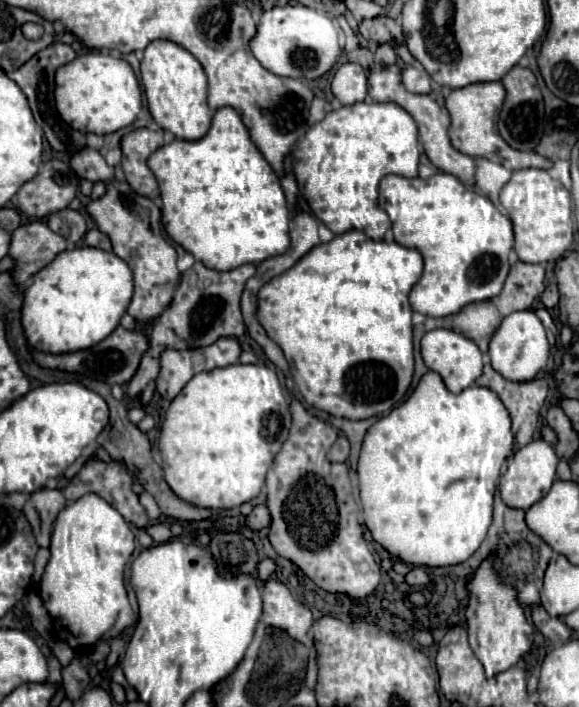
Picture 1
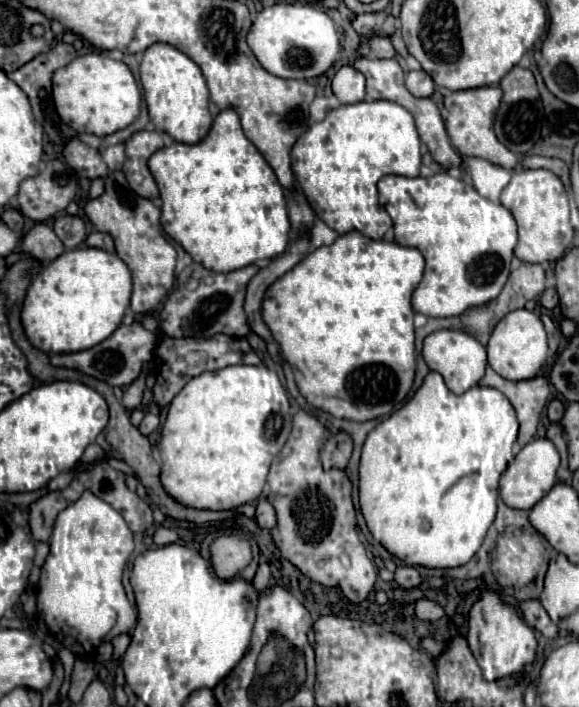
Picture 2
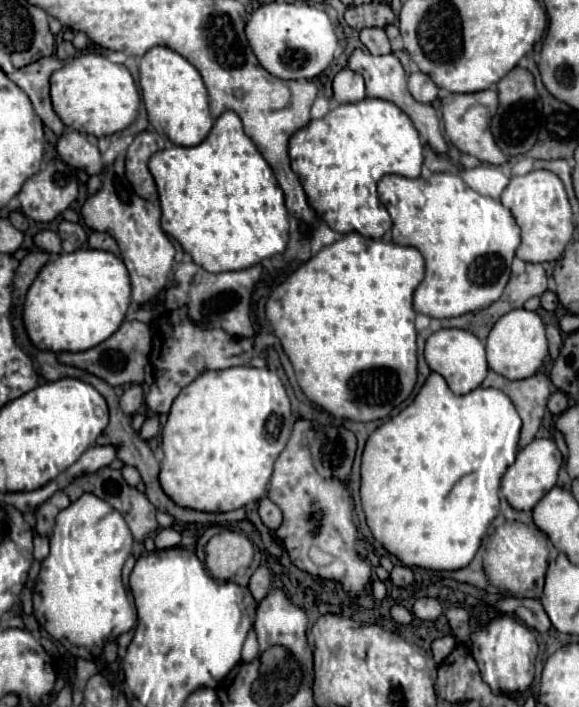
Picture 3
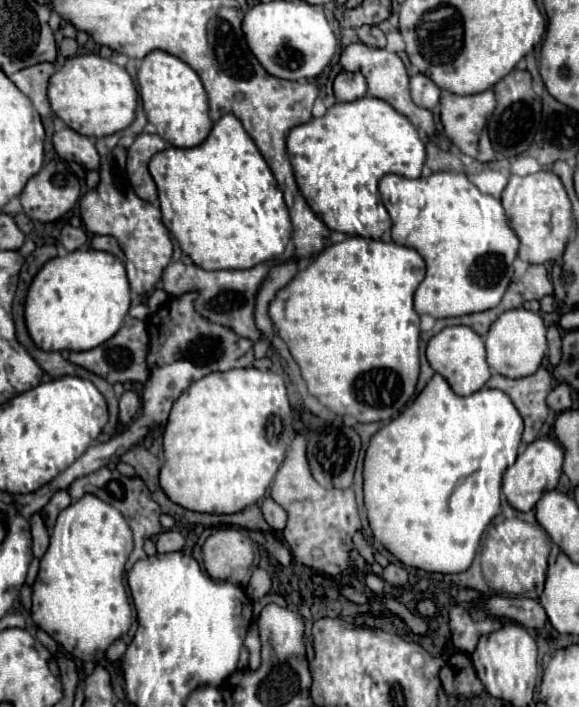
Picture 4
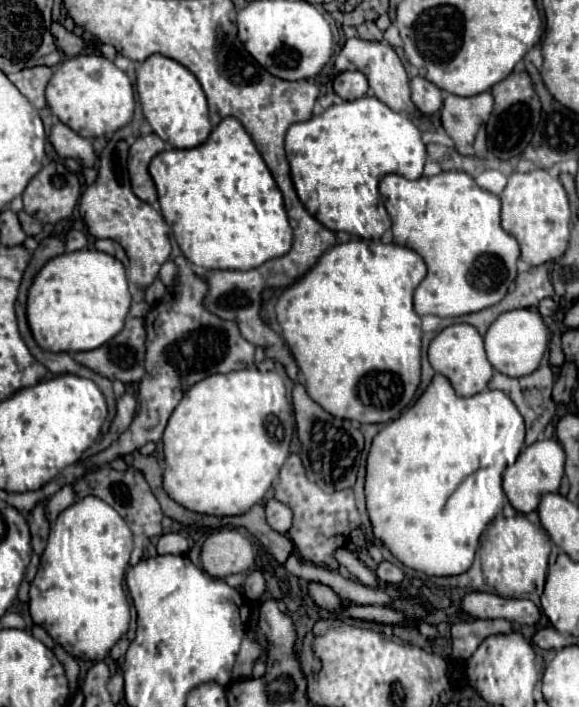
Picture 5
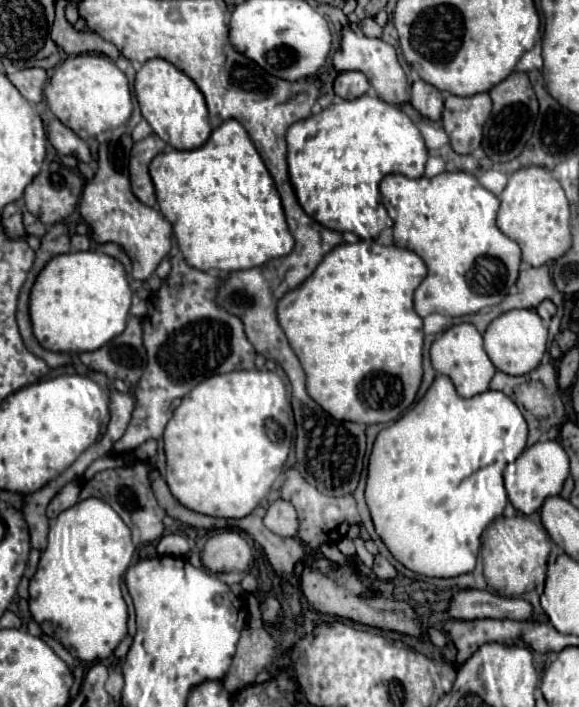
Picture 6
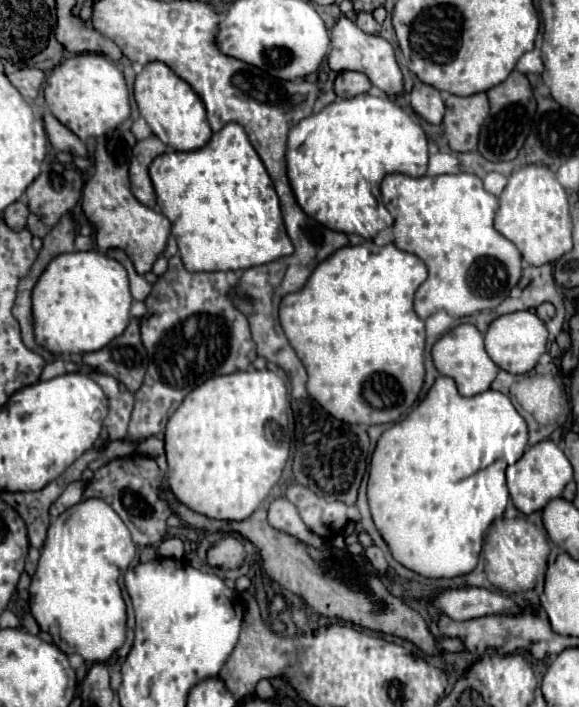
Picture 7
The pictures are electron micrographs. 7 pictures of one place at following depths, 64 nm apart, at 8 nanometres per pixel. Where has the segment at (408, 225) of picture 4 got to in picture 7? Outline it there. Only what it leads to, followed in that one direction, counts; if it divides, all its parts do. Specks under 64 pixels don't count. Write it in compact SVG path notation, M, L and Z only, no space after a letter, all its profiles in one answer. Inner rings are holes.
M388 174L380 184L380 198L393 217L394 244L410 254L416 254L428 268L428 280L416 290L414 310L426 320L428 316L444 310L450 316L462 318L480 310L492 310L502 304L510 290L522 278L522 256L518 248L494 230L494 214L498 198L484 190L476 174L442 174L412 178L406 174Z

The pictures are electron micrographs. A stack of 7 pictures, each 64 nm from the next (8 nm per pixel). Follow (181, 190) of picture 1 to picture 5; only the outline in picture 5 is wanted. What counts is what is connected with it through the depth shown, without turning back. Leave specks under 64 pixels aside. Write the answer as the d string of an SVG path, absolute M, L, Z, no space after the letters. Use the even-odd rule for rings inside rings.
M224 118L214 130L212 134L208 136L208 140L196 148L190 148L190 150L164 150L160 154L156 154L150 162L150 176L156 184L156 190L158 190L158 202L160 202L160 208L162 208L162 216L166 222L172 222L172 230L174 230L174 238L182 250L182 254L194 264L194 266L200 266L204 270L252 270L252 268L258 268L260 264L272 260L272 258L278 258L278 256L284 256L290 248L292 248L292 228L288 224L288 216L286 216L286 210L284 210L284 202L282 202L282 194L270 174L270 170L266 168L260 152L256 150L252 138L248 136L248 132L244 130L244 126L236 120L236 118Z

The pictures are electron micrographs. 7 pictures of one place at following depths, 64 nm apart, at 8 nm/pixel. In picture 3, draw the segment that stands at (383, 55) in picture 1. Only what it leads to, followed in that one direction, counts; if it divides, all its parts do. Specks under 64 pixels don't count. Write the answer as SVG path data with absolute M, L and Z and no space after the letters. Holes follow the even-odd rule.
M362 28L360 42L364 42L364 46L372 54L388 54L390 52L390 40L382 28Z

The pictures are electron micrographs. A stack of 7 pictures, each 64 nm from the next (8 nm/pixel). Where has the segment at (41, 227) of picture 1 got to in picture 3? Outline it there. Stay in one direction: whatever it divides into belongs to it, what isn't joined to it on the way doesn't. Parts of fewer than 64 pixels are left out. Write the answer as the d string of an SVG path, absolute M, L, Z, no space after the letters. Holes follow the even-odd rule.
M44 230L44 232L38 232L36 238L34 238L36 246L50 252L50 254L60 254L62 252L62 244L60 244L60 238L58 234L50 232L50 230Z

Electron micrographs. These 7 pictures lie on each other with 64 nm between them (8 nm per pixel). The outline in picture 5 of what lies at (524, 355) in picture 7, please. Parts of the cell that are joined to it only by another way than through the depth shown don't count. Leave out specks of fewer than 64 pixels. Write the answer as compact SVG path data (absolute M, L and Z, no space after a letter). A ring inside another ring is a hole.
M510 310L500 314L488 328L486 336L484 336L484 346L486 346L486 354L490 364L494 366L494 370L506 374L506 376L526 376L532 374L544 352L548 346L548 328L542 322L542 316L534 310Z

